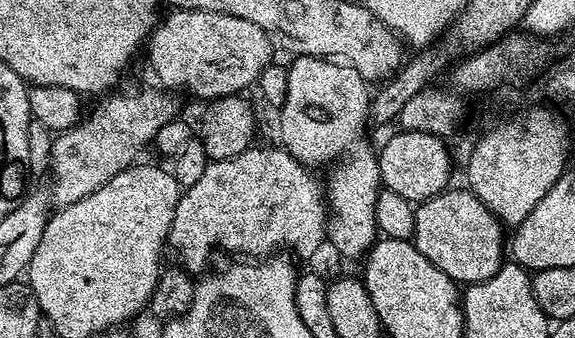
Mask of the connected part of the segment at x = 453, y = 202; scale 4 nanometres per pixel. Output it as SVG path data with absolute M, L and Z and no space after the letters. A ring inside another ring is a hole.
M450 187L420 202L416 211L412 243L425 258L435 263L435 267L439 267L439 271L443 271L443 275L468 287L491 279L491 275L501 269L507 257L506 230L501 220L468 188Z

